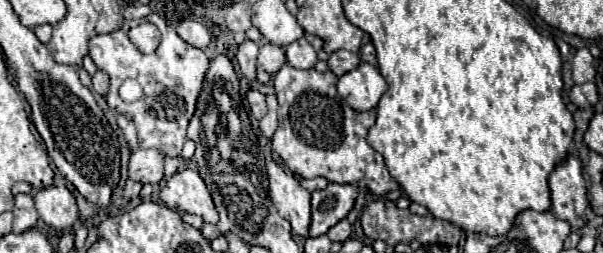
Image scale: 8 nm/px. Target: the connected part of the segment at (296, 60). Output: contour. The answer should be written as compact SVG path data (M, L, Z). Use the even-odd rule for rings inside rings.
M300 38L300 40L292 42L292 44L286 48L286 58L288 58L288 64L290 64L290 66L302 68L302 70L314 68L314 64L318 62L316 50L310 46L310 42L308 42L306 38Z

